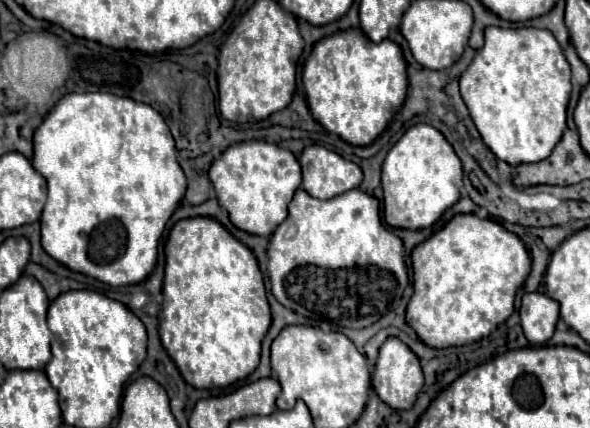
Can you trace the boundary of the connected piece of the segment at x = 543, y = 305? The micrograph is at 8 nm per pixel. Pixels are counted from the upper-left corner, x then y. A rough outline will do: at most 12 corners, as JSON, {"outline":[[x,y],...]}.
{"outline":[[541,292],[521,300],[521,326],[531,344],[547,342],[559,304]]}

